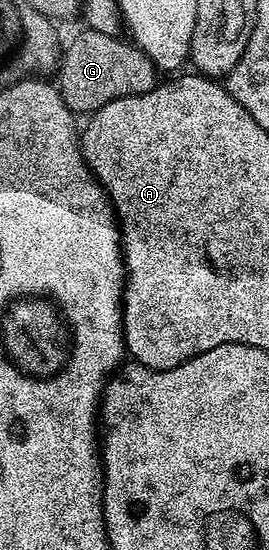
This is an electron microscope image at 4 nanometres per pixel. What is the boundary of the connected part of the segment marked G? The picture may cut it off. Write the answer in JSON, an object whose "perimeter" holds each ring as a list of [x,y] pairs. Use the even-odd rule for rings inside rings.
{"perimeter":[[[85,28],[70,42],[70,47],[65,47],[60,58],[60,65],[56,71],[56,85],[62,98],[66,101],[69,110],[73,110],[75,115],[89,116],[94,111],[104,108],[104,104],[112,104],[112,100],[120,100],[124,96],[140,96],[148,92],[160,81],[160,71],[150,57],[139,50],[133,41],[125,37],[104,36],[104,32],[96,32]]]}

